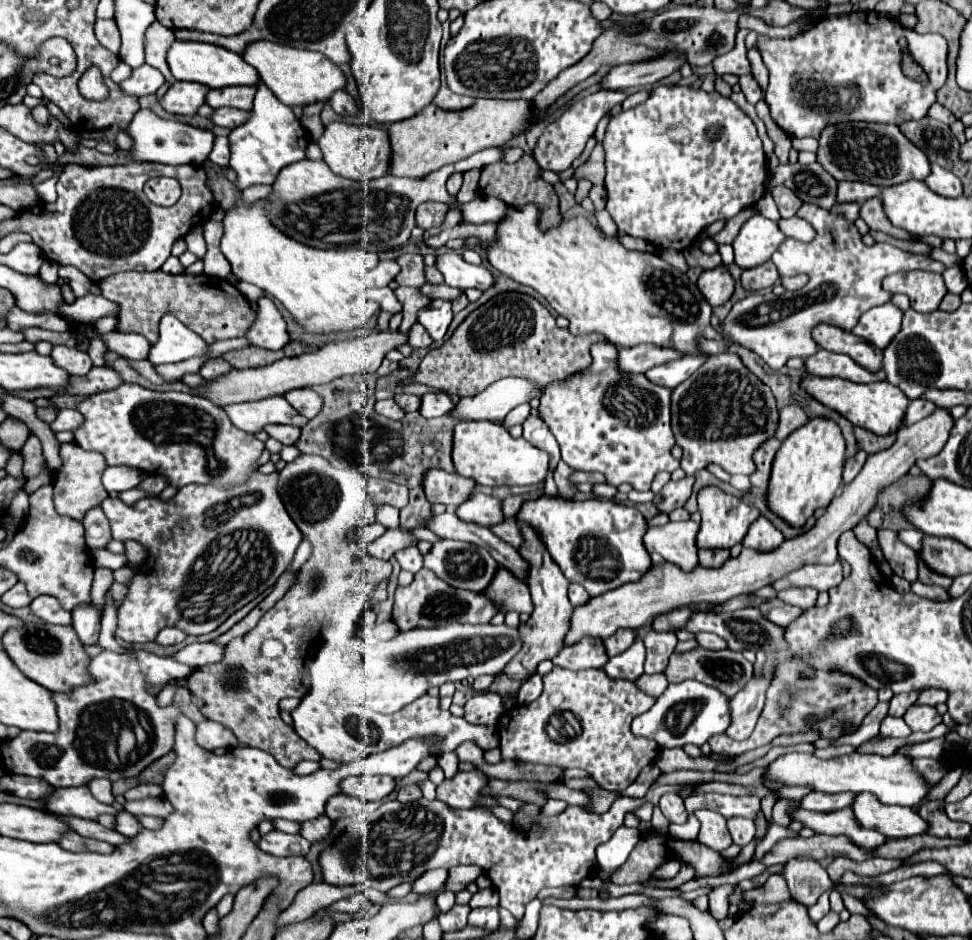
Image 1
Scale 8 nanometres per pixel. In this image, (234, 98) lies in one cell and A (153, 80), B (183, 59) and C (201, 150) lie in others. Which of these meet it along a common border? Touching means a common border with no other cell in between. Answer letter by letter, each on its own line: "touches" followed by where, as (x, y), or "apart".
A: apart
B: touches (233, 85)
C: apart

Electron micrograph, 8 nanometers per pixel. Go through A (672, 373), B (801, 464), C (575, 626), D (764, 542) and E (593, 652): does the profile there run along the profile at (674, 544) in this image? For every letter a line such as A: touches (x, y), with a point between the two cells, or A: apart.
A: apart
B: apart
C: touches (680, 568)
D: apart
E: apart

